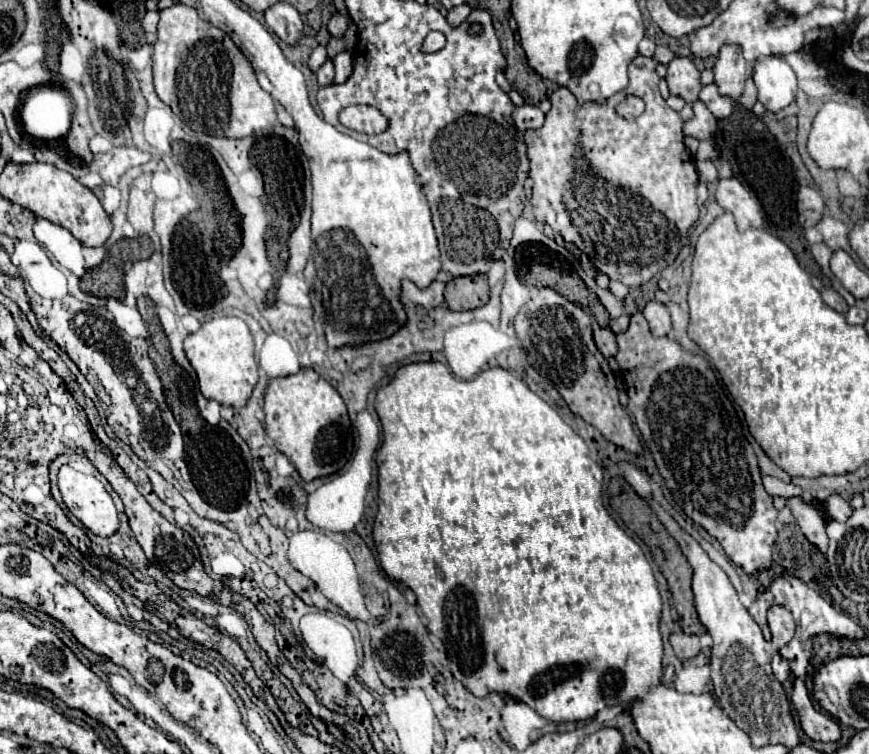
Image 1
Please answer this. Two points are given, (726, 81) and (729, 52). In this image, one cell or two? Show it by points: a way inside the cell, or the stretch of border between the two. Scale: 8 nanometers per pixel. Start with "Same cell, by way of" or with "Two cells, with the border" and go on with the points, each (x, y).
Same cell, by way of (728, 67)

